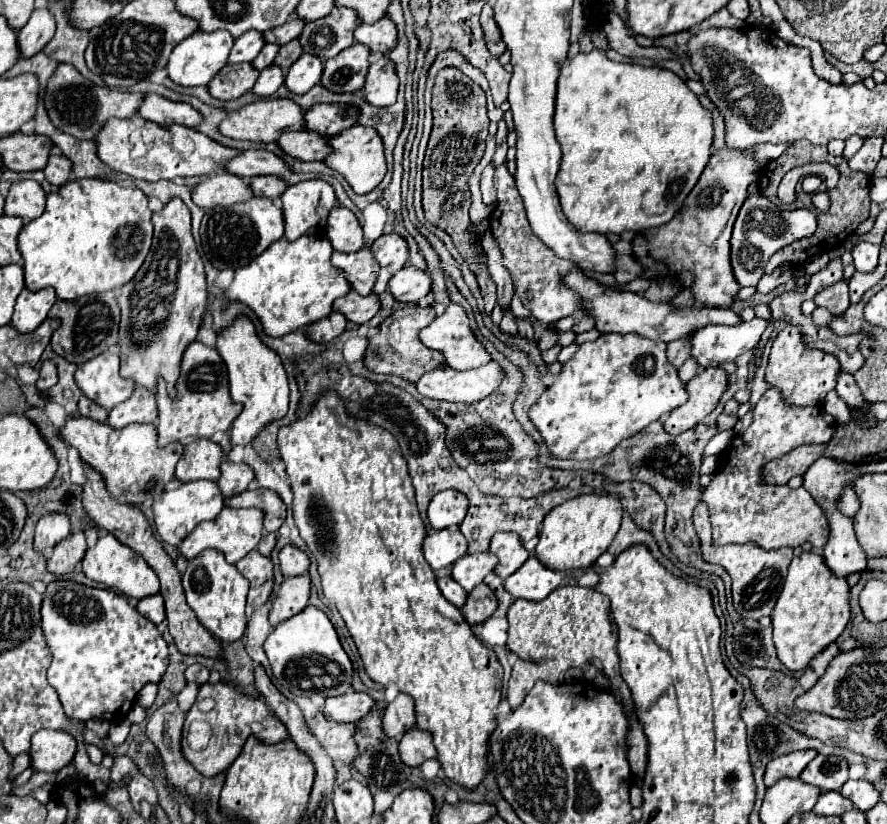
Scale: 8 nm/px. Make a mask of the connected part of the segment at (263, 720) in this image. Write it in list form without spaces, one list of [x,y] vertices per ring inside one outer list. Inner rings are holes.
[[[218,681],[218,683],[204,683],[200,687],[200,693],[198,693],[198,699],[196,703],[192,705],[192,709],[188,711],[186,715],[186,723],[184,723],[184,737],[188,735],[188,725],[192,721],[208,721],[212,725],[212,739],[208,743],[208,747],[204,747],[202,751],[194,751],[188,747],[188,743],[182,743],[182,751],[184,751],[184,757],[206,777],[214,777],[218,773],[224,772],[230,766],[230,763],[238,757],[238,753],[242,751],[242,745],[246,743],[246,739],[252,735],[256,735],[258,739],[266,741],[266,743],[278,743],[278,741],[284,741],[288,737],[288,731],[286,727],[282,725],[282,721],[276,717],[276,715],[270,715],[266,703],[262,699],[252,699],[250,695],[246,693],[240,693],[234,685],[228,685],[226,681]],[[202,699],[214,699],[214,709],[204,713],[198,709],[198,703]]]

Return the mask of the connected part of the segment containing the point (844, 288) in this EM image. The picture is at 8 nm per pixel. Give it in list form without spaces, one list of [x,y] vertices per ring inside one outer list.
[[[840,279],[836,285],[824,289],[814,297],[814,303],[818,307],[826,307],[832,315],[834,313],[844,313],[848,309],[848,281]]]

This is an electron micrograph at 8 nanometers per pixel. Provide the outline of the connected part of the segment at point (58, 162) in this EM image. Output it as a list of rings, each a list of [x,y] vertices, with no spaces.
[[[52,155],[44,169],[44,175],[52,185],[68,183],[70,173],[72,173],[72,165],[70,165],[70,159],[64,155]]]

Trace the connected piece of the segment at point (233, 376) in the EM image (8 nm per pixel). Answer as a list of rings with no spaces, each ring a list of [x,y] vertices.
[[[238,315],[228,327],[216,331],[216,351],[228,369],[230,395],[234,401],[242,403],[244,409],[232,425],[232,445],[250,443],[266,423],[284,417],[288,411],[288,379],[278,353],[262,345],[256,327],[250,317]]]

